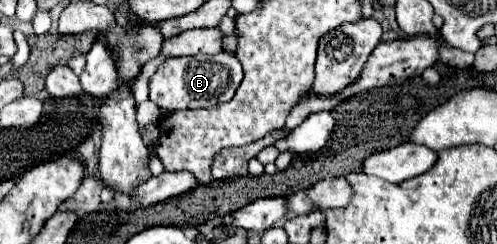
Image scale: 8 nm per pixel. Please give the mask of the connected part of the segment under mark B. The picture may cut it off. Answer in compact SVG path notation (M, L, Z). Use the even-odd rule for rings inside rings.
M221 52L215 56L167 58L149 80L149 100L153 100L161 110L167 112L179 108L209 108L229 102L241 80L241 64L231 52Z

